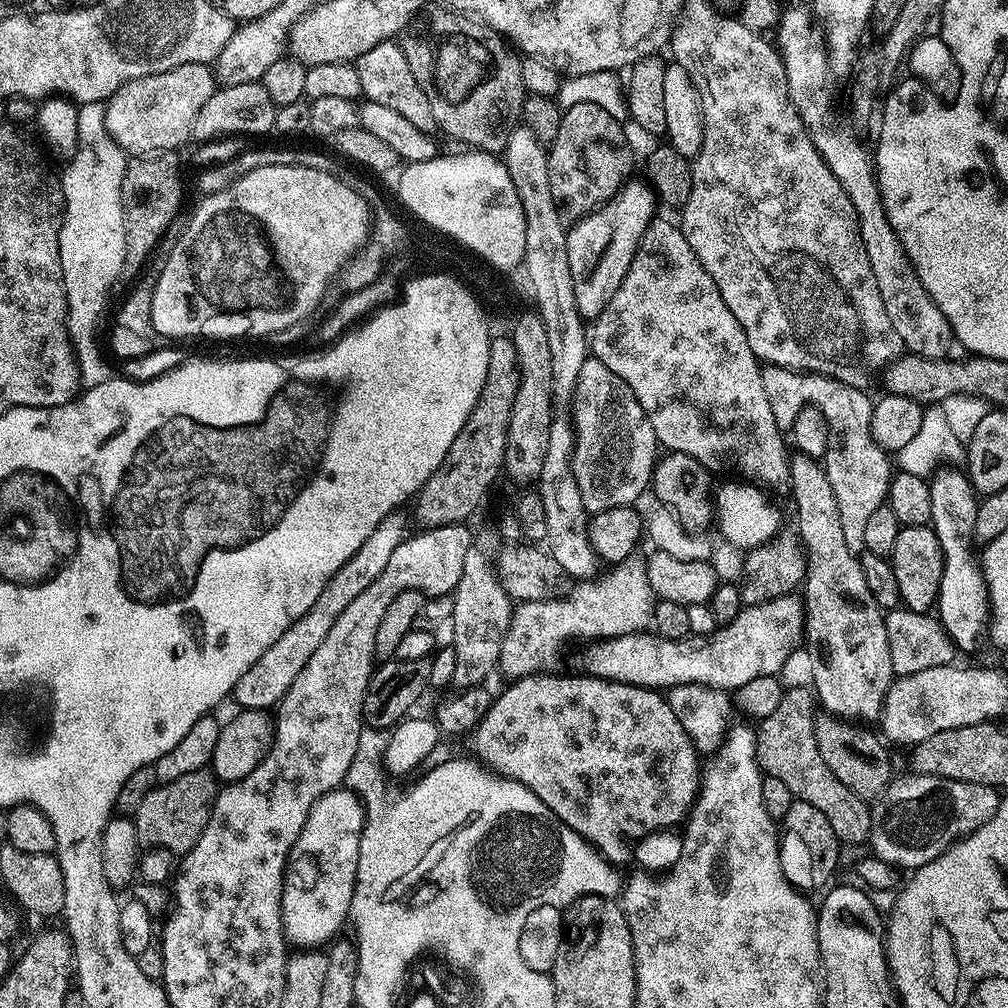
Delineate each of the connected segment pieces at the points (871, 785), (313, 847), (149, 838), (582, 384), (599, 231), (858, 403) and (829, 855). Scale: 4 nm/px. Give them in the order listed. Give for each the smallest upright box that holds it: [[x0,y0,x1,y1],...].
[[816,718,894,798],[280,788,365,950],[134,767,218,854],[570,358,658,514],[567,182,658,322],[763,366,894,553],[780,799,842,892]]

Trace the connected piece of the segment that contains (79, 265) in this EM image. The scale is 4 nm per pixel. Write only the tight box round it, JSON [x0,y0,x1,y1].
[60,104,129,389]

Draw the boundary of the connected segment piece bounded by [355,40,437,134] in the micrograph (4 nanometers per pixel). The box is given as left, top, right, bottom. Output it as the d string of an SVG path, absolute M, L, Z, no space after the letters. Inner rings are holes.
M383 40L378 46L374 46L374 50L366 50L366 54L355 61L355 65L358 78L362 81L360 94L364 100L390 106L390 110L402 114L402 118L408 119L411 125L424 133L432 134L437 131L430 98L426 98L426 90L422 90L418 78L414 78L414 70L410 70L410 62L406 62L406 54L399 43Z

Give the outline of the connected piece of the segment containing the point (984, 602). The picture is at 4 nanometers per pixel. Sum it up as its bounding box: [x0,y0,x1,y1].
[928,466,990,650]

